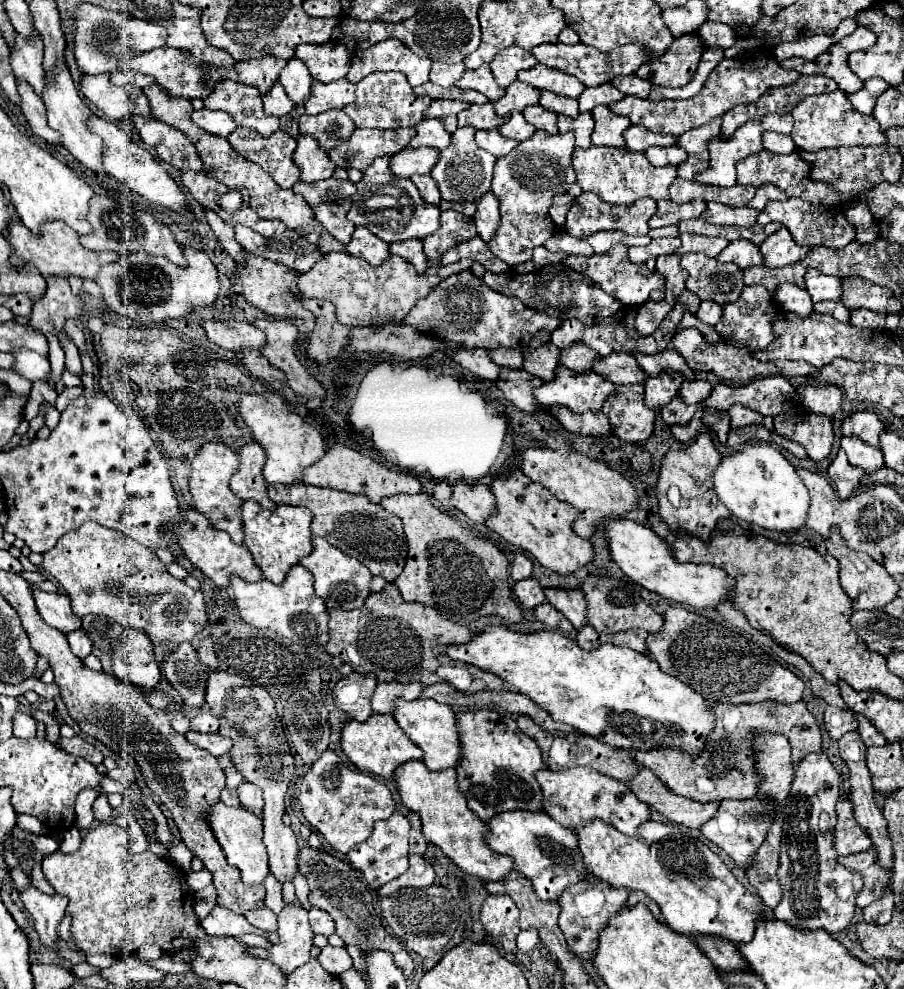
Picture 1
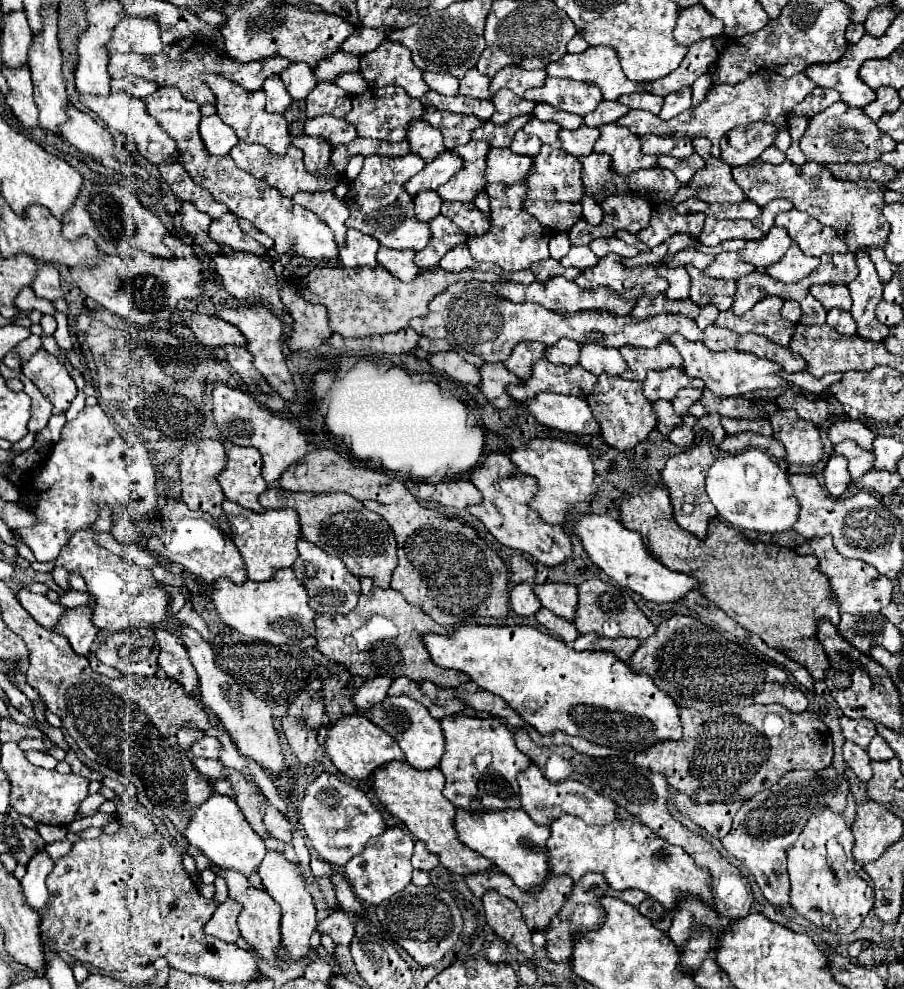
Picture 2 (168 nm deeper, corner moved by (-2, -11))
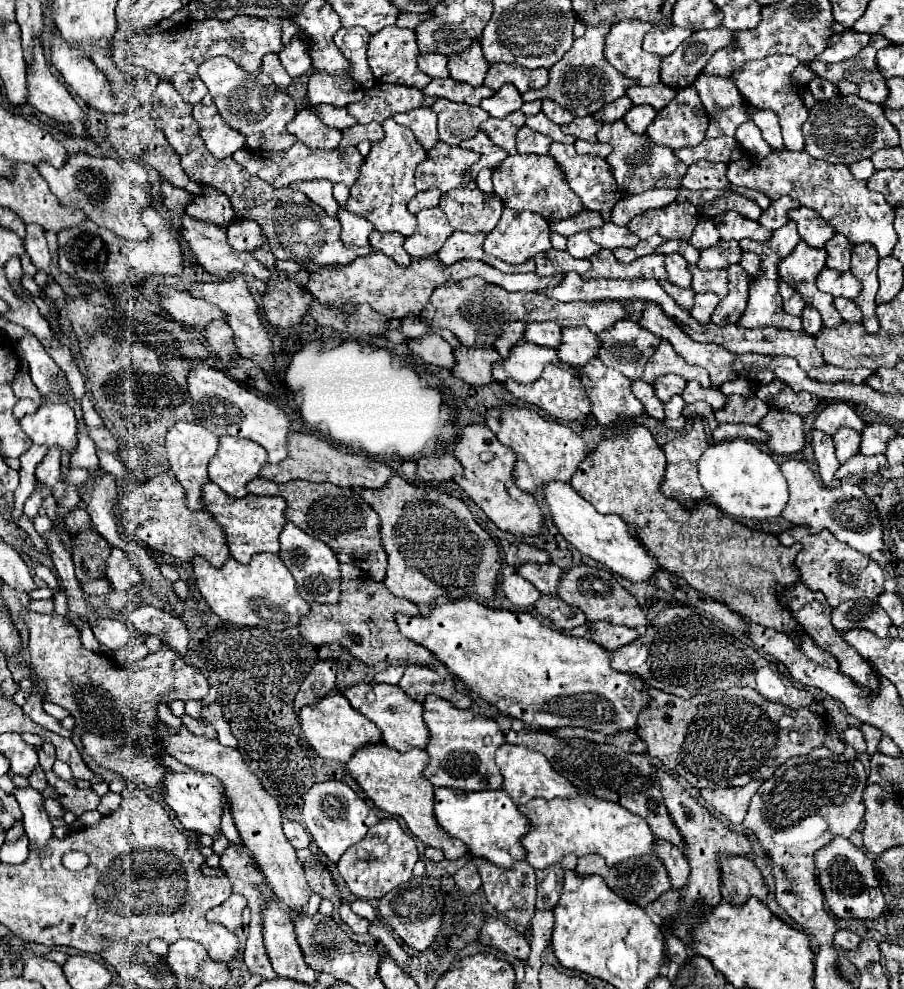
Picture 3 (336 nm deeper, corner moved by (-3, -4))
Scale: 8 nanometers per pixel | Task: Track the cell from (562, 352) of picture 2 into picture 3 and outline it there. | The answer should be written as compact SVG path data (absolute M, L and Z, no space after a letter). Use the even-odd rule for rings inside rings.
M542 322L542 324L528 324L526 326L526 340L538 346L558 348L562 344L562 328L554 322Z

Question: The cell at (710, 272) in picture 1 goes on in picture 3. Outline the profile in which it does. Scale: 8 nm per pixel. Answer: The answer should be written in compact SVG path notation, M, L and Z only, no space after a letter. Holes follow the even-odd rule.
M688 264L688 270L692 272L692 290L696 294L704 294L704 292L714 292L718 298L724 298L728 292L728 276L726 270L710 270L704 272L698 266Z

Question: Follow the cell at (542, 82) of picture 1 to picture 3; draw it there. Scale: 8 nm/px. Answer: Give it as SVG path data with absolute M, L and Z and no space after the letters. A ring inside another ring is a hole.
M602 24L602 26L586 26L586 34L582 38L574 40L574 46L570 48L570 52L566 52L566 56L562 56L562 60L558 60L558 64L554 64L550 68L550 82L540 88L540 90L528 90L522 94L522 98L526 102L532 100L542 100L542 98L550 98L554 102L558 102L560 106L574 110L574 112L582 112L582 116L594 114L598 108L602 108L604 104L624 96L624 92L634 86L634 80L624 78L620 72L616 72L604 58L602 50L604 50L604 38L606 32L612 28L612 24ZM572 50L582 50L582 56L578 52Z

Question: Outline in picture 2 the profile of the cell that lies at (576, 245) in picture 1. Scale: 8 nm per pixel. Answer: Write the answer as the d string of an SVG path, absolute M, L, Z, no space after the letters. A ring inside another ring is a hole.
M571 247L571 251L561 259L561 265L587 269L587 267L593 267L597 261L599 261L597 255L589 247Z

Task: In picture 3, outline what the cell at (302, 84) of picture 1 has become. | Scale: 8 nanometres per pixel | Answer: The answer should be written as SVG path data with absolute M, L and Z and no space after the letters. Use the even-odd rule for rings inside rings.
M294 36L278 56L280 56L282 66L286 68L286 72L292 78L298 78L298 76L306 74L312 68L312 60L308 56L306 42L302 38L298 38L298 36Z

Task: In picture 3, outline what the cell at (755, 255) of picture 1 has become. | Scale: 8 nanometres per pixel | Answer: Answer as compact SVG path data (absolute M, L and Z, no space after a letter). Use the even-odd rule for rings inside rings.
M736 240L730 242L718 242L712 248L706 248L700 252L698 268L702 270L716 270L716 268L728 268L730 264L738 264L742 260L742 250Z

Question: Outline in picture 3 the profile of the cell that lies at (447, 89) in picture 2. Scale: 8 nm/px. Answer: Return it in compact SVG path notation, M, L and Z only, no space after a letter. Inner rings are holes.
M420 54L418 68L430 78L448 78L448 58L442 54Z

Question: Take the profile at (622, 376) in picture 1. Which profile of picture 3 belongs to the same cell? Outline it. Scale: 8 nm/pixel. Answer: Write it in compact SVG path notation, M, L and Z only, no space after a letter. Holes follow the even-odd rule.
M584 326L564 328L558 356L566 364L582 366L582 364L590 364L590 360L594 360L598 356L600 348L602 348L602 342L588 328L584 328Z

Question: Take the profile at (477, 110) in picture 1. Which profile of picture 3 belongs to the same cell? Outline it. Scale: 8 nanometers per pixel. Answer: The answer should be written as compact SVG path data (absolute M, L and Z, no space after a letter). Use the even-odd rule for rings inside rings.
M540 100L534 102L524 102L524 106L518 112L512 112L510 116L498 120L498 118L488 118L486 122L482 122L482 132L488 134L488 138L498 144L500 148L504 148L508 154L516 152L516 132L520 130L520 126L524 126L524 120L532 114L540 112Z

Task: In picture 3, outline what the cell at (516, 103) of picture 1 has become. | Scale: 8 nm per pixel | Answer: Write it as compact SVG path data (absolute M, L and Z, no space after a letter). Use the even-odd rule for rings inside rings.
M504 84L492 98L480 102L480 108L490 112L492 118L504 118L510 112L516 112L524 104L520 92L512 84Z

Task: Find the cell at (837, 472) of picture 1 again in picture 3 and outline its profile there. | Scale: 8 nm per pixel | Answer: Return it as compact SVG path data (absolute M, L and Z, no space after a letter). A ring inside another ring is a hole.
M814 430L812 444L814 444L814 458L818 462L820 478L826 486L830 486L836 470L840 468L840 462L836 460L836 454L834 454L834 440L832 440L832 436L826 436L824 432Z

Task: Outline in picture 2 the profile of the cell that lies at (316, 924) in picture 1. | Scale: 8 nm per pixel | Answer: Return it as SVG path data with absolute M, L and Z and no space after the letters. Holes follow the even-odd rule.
M343 909L333 911L323 923L317 925L317 929L319 929L319 933L331 935L337 945L349 945L355 935L355 925Z

